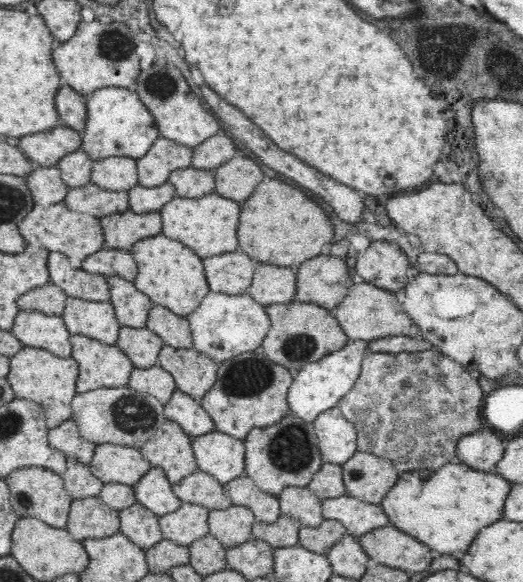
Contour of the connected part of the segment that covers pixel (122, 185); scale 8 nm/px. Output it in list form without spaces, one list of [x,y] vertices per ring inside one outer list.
[[[106,157],[92,162],[89,175],[92,182],[108,191],[130,191],[138,185],[136,159]]]

